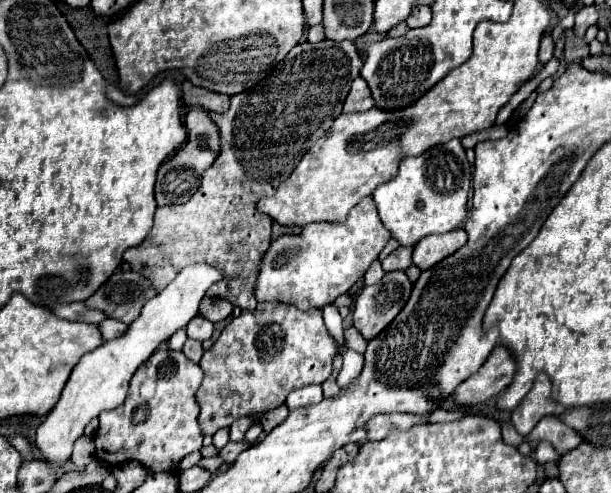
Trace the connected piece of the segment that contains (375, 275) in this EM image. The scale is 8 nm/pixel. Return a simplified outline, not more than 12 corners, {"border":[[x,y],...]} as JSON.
{"border":[[379,261],[367,269],[363,283],[375,285],[383,279],[385,271]]}

